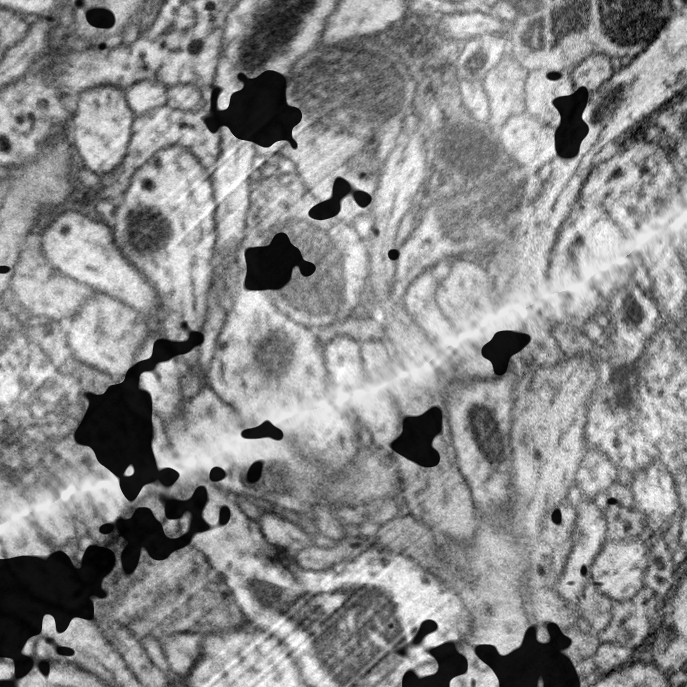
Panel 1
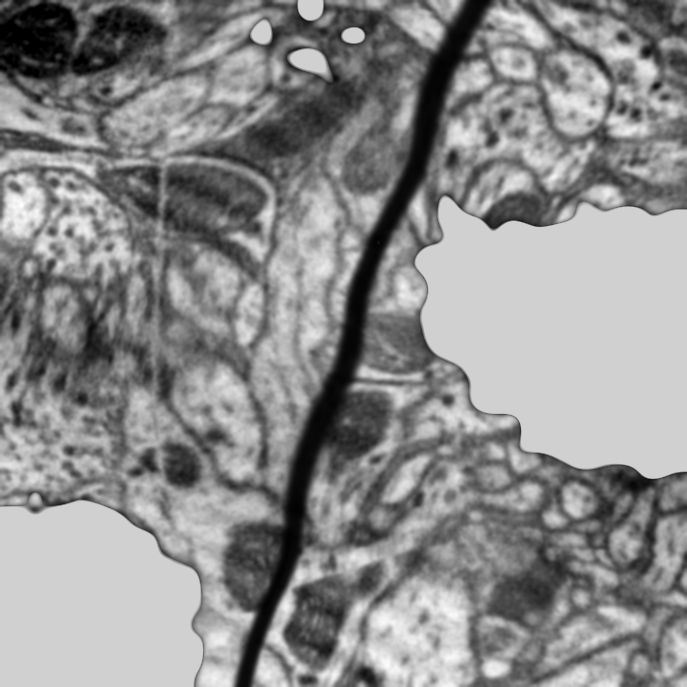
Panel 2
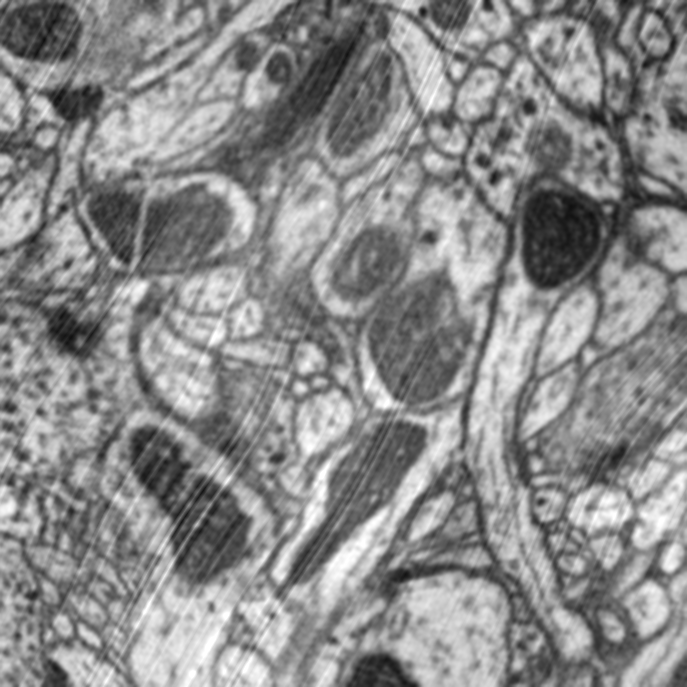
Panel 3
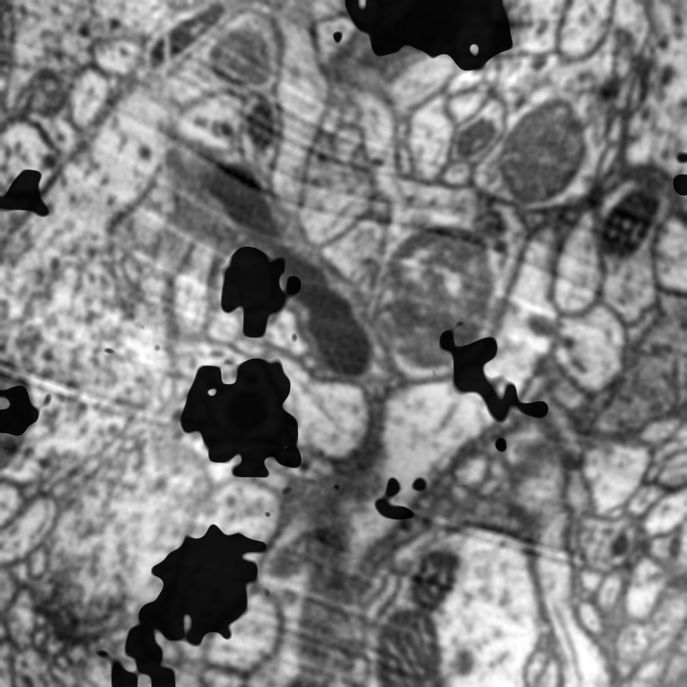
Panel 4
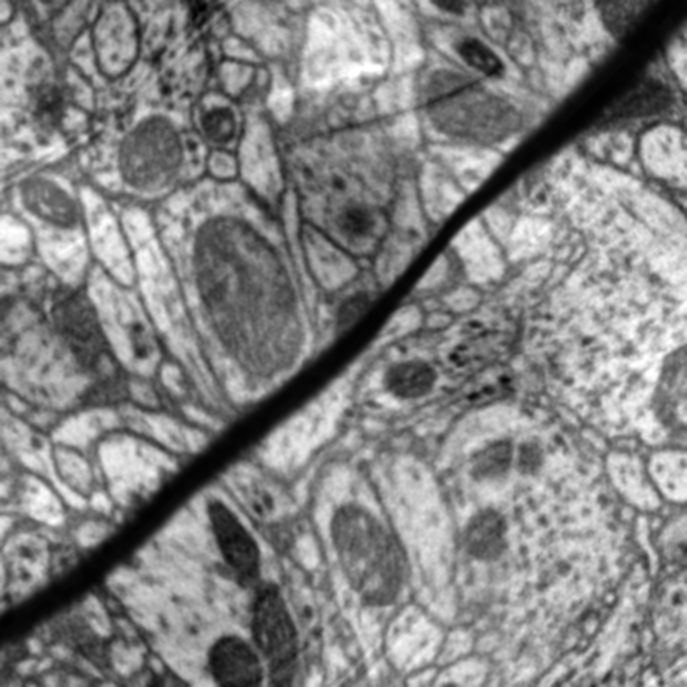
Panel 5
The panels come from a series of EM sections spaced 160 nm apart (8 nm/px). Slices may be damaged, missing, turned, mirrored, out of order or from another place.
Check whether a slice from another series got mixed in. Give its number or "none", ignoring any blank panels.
none

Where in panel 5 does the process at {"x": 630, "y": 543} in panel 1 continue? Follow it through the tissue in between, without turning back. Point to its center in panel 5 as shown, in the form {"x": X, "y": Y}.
{"x": 682, "y": 476}

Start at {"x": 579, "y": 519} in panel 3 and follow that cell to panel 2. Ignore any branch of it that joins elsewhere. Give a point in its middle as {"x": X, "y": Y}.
{"x": 578, "y": 500}

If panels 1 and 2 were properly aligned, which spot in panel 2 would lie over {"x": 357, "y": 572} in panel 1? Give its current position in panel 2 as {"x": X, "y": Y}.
{"x": 314, "y": 554}

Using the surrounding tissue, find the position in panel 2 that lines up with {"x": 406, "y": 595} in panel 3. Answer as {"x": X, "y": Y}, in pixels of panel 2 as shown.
{"x": 386, "y": 574}

